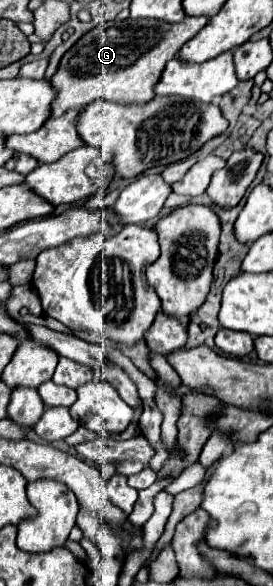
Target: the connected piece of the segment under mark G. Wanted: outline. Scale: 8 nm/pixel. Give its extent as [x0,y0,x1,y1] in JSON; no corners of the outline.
[52,17,208,117]

